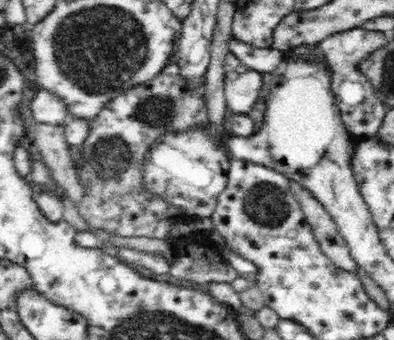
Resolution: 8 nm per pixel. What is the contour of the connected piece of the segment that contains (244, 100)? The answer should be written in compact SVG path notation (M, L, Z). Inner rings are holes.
M228 53L224 63L224 98L234 114L248 114L263 89L263 72L243 65Z

